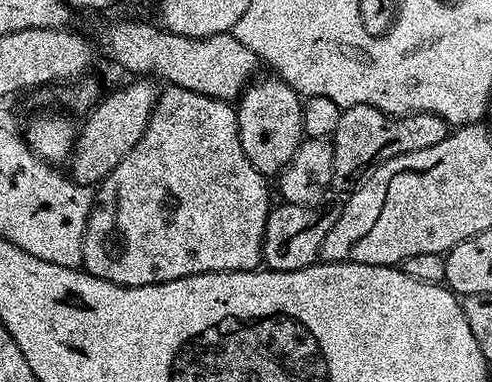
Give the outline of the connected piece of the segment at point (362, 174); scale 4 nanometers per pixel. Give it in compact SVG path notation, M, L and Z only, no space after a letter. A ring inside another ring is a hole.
M368 104L345 107L340 116L340 124L336 124L336 132L332 135L334 155L331 187L343 192L357 190L362 179L367 178L380 164L404 152L432 148L432 144L440 144L440 140L447 138L451 132L450 123L435 114L415 112L395 116L385 114L380 108L372 108Z

